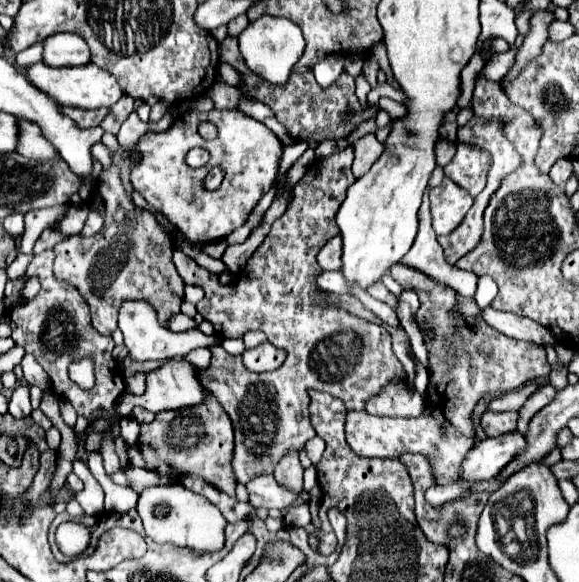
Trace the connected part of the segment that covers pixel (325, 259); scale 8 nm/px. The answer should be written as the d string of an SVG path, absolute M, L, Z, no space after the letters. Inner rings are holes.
M336 235L320 249L316 261L318 261L320 269L324 269L324 271L338 271L342 265L340 255L342 255L342 239Z

